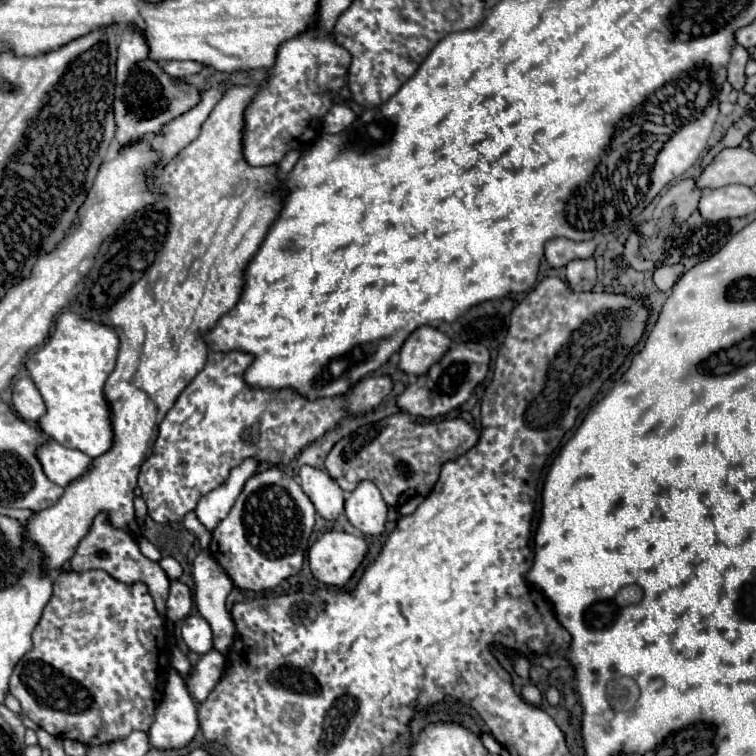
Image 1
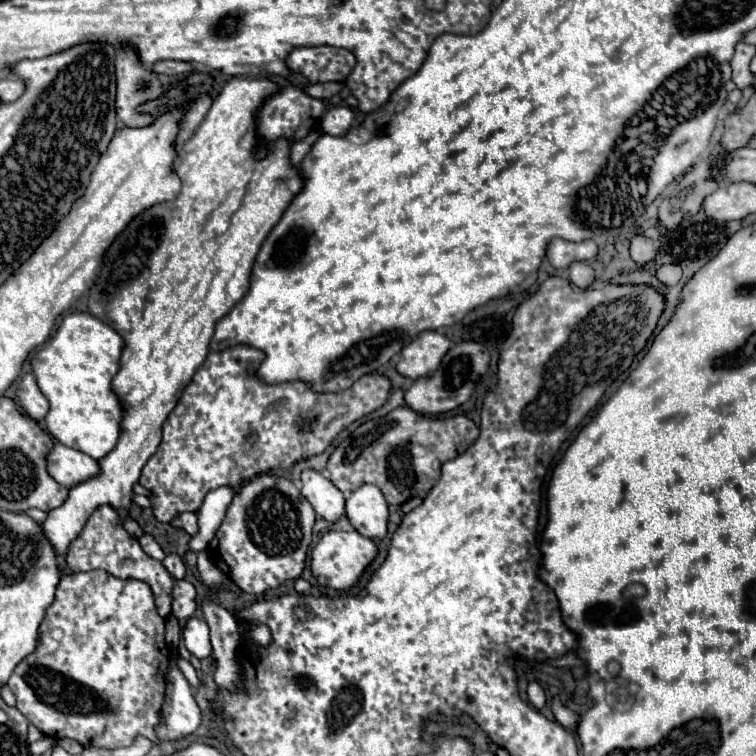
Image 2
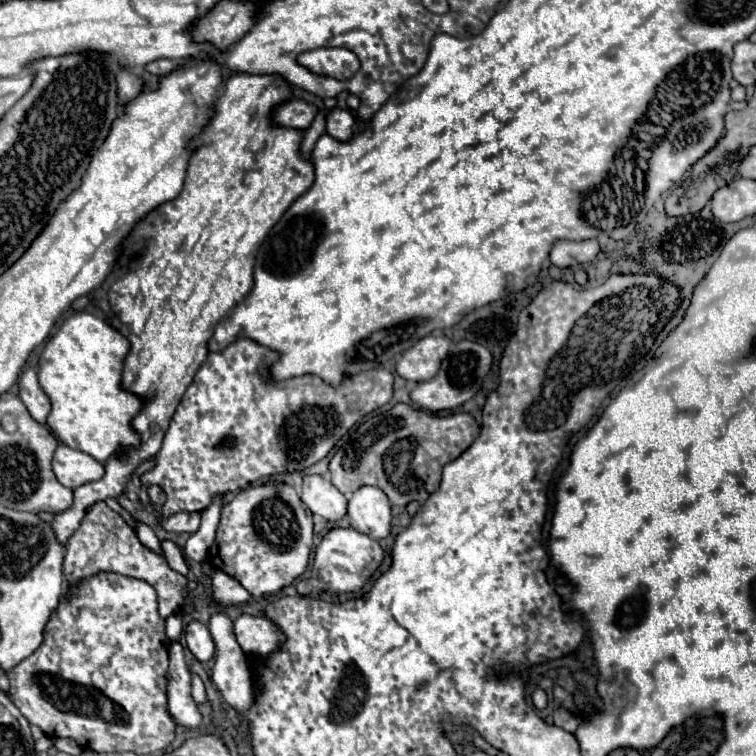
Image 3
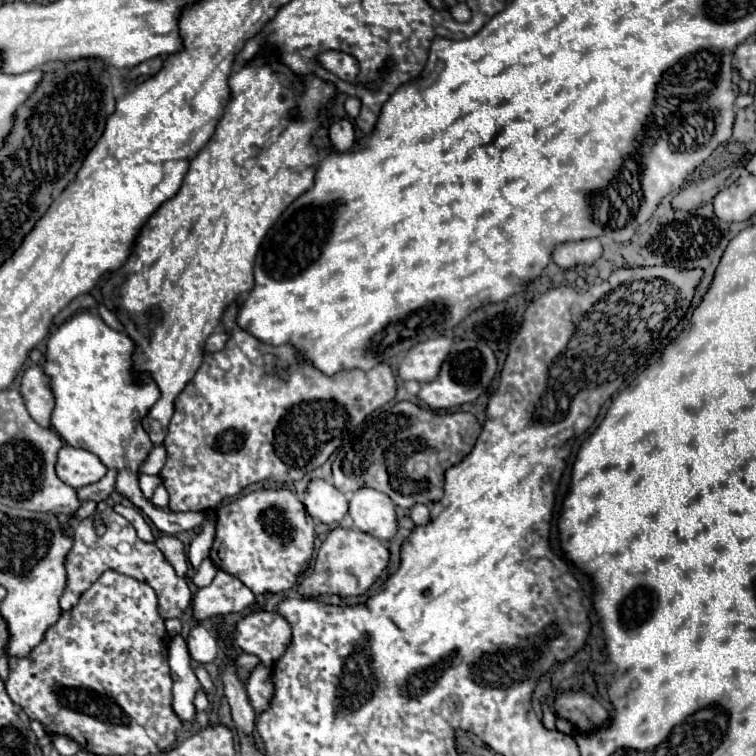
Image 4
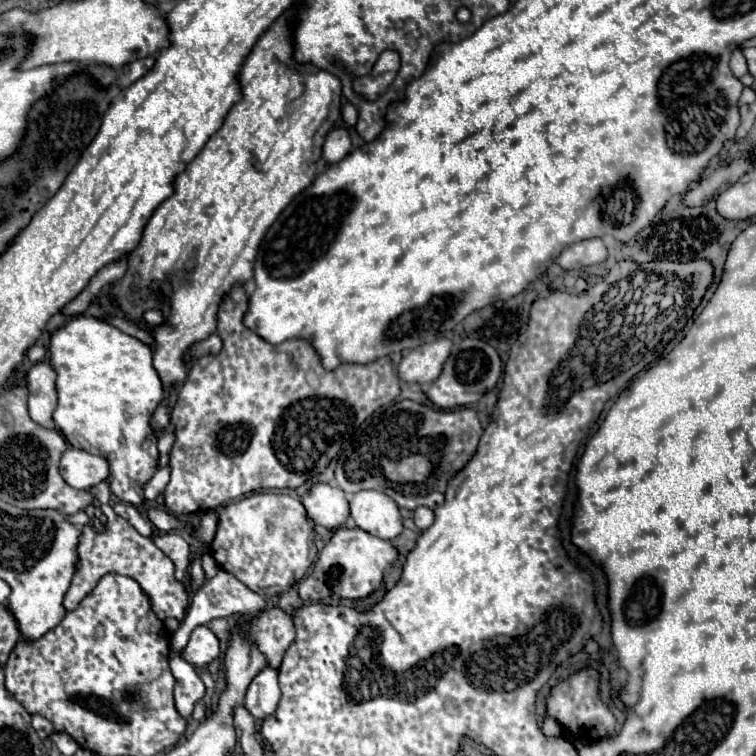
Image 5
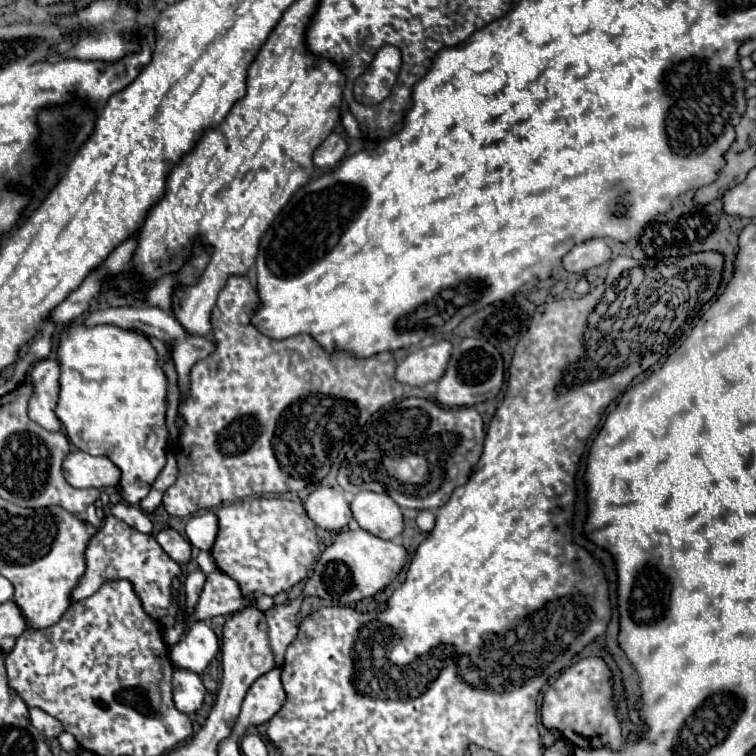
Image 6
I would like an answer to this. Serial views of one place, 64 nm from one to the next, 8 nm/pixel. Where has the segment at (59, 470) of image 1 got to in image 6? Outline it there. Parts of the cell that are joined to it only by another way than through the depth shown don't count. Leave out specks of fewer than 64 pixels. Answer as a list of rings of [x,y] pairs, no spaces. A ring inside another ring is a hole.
[[[74,450],[62,464],[64,478],[74,488],[116,488],[120,484],[120,470],[106,456],[90,456]]]

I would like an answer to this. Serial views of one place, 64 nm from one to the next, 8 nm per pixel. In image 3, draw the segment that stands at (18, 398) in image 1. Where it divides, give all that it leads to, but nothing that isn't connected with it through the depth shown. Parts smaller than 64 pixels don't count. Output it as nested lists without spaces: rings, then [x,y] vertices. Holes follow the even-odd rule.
[[[28,368],[22,372],[20,376],[20,400],[24,402],[24,406],[28,408],[30,416],[40,422],[40,424],[46,424],[46,418],[48,418],[48,412],[52,408],[50,404],[50,398],[46,396],[46,392],[42,390],[40,382],[38,382],[38,374],[36,370]]]

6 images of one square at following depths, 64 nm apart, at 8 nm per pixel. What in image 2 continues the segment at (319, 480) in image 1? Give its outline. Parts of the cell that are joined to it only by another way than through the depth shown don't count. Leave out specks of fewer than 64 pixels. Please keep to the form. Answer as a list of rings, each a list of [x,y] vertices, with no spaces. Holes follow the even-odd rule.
[[[314,470],[302,472],[302,496],[312,504],[314,512],[328,522],[338,522],[344,516],[344,494],[324,474]]]

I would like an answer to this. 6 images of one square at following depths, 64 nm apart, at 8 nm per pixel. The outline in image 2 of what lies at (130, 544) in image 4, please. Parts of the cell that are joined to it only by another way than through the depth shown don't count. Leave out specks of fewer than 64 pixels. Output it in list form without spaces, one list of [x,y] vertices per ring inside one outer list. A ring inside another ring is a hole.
[[[98,506],[90,514],[86,526],[82,528],[78,538],[70,544],[70,548],[66,552],[66,564],[72,574],[102,568],[122,580],[126,580],[126,578],[142,580],[152,588],[152,594],[154,594],[154,600],[158,606],[158,614],[162,618],[166,618],[172,612],[172,588],[174,588],[176,578],[164,568],[164,564],[160,560],[154,560],[152,556],[148,556],[142,550],[138,540],[126,532],[120,516],[110,506]]]

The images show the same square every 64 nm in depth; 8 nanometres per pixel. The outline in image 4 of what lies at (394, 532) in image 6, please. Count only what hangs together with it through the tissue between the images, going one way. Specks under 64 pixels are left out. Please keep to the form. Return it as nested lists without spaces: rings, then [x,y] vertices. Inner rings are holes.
[[[360,488],[350,500],[350,516],[354,526],[380,540],[390,540],[398,530],[396,506],[390,496],[372,488]]]

